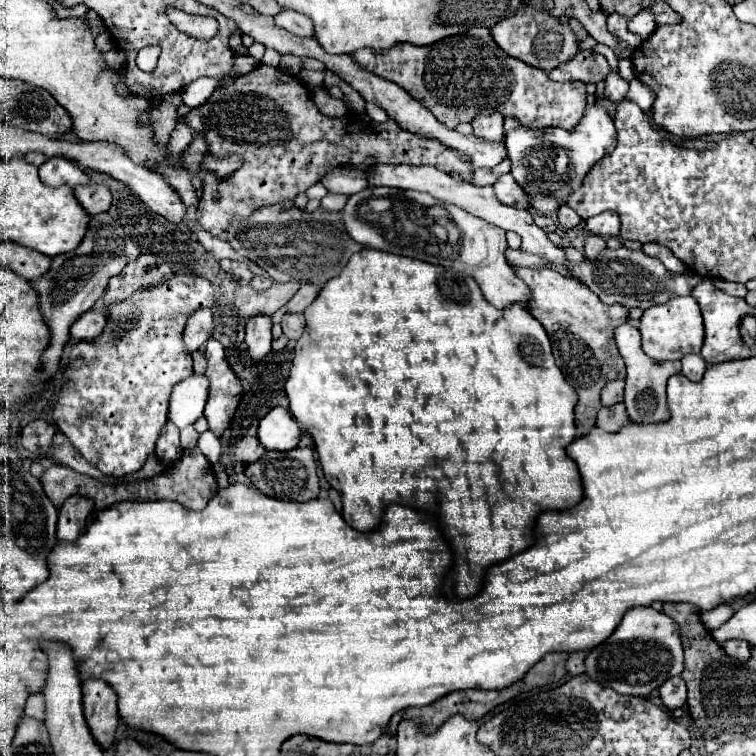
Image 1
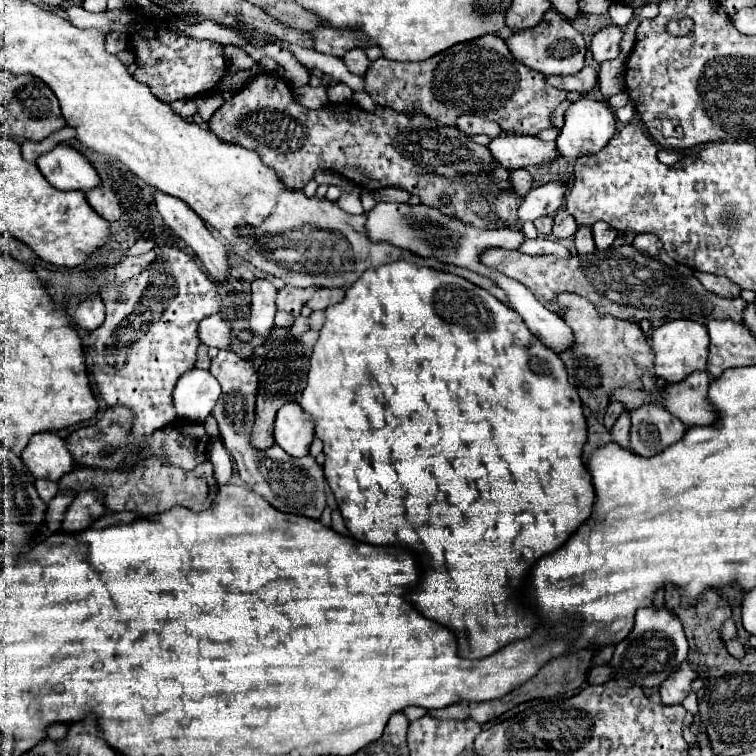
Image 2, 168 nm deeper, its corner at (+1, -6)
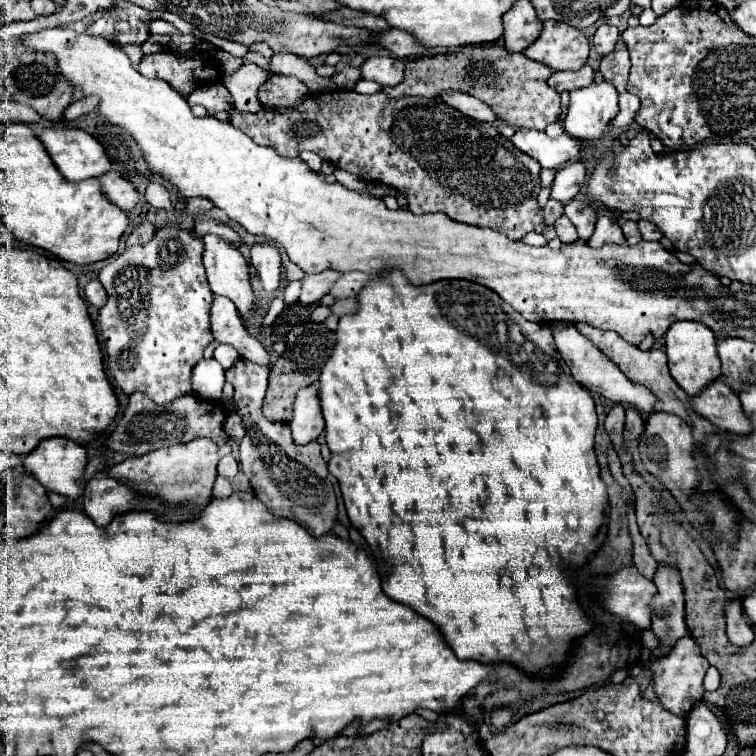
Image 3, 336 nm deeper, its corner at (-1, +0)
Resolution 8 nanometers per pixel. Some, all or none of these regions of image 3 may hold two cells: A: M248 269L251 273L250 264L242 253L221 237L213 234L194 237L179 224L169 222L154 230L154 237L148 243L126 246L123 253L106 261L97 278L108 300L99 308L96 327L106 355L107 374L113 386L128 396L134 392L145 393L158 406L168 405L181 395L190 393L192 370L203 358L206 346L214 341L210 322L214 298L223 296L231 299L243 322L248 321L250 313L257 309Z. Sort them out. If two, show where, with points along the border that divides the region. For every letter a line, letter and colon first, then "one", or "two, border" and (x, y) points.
A: two, border (202, 237), (204, 246), (202, 264), (206, 280), (209, 287), (217, 295)

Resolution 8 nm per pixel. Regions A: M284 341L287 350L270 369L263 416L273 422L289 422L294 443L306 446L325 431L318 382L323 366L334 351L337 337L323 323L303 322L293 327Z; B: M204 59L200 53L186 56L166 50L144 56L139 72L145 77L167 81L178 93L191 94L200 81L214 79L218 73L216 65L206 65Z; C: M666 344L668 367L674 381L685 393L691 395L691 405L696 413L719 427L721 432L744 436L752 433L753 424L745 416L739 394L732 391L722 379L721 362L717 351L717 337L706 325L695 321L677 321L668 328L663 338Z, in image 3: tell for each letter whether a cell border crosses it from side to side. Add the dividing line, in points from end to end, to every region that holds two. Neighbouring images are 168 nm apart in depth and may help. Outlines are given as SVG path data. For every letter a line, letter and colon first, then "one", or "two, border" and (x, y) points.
A: two, border (317, 383), (303, 387), (296, 394), (292, 403), (290, 421)
B: one
C: two, border (721, 378), (714, 379), (699, 393), (691, 396)

